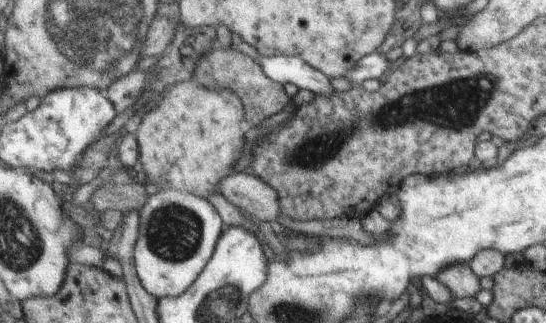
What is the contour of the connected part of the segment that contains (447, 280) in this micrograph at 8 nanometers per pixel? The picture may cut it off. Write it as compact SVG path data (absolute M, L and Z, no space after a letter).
M452 265L436 275L436 279L448 287L450 300L446 305L450 305L455 299L474 299L476 293L480 291L480 281L466 265Z

